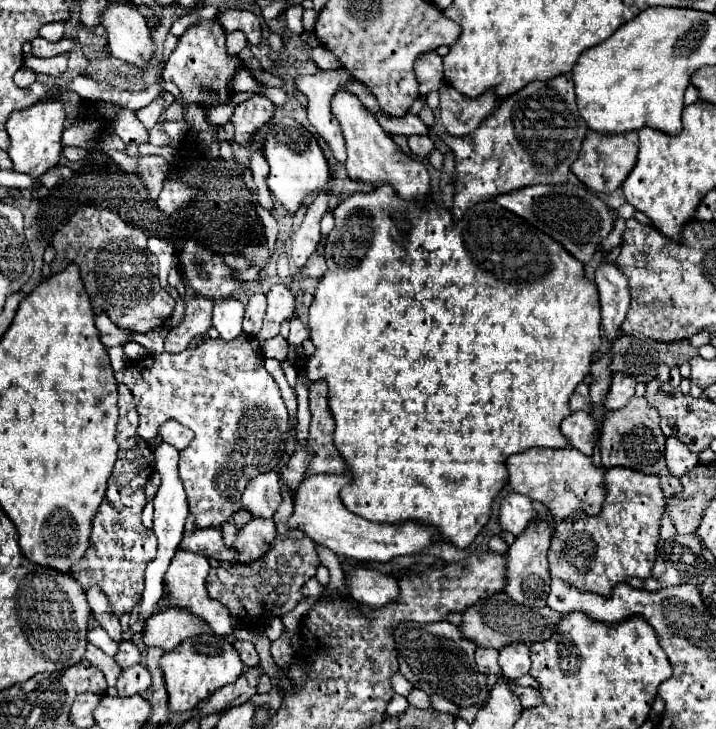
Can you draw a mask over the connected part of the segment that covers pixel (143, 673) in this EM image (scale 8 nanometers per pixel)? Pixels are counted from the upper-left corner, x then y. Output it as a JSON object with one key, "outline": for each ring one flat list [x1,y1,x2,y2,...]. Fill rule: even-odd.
{"outline":[[133,665,129,669,123,669,117,679,117,693,119,697,131,697,141,695,151,685,151,673,143,665]]}

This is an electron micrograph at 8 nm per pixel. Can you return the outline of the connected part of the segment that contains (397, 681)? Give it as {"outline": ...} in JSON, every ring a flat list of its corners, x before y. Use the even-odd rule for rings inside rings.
{"outline":[[395,673,395,677,391,679,391,685,393,685,393,689,395,689,395,693,397,695,403,695,403,697,407,697,409,693,411,693,411,685,409,685,409,681,405,679,405,677,401,677,401,673]]}

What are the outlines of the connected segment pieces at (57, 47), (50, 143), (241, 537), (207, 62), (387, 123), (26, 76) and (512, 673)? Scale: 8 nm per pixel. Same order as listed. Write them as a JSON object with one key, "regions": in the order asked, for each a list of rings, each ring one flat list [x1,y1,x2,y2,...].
{"regions":[[[37,37,33,43,33,55,35,57,41,57,41,59,47,59,47,57,55,57,55,55,61,55,65,51,71,51,73,47,73,41,71,39,63,39,59,43,51,43,51,41,45,41,43,37]],[[47,99,11,113,7,121,7,131,11,137,9,157,13,161,13,171,27,173,33,179,39,179,45,171,55,167,61,159,61,133,65,129,65,107,59,99]],[[251,519,245,527,237,531,235,543,231,545,239,555,239,565,251,565,259,561,265,553,273,549,275,543,275,523,271,519]],[[205,19,197,21,181,35,179,45,173,49,161,71,161,77,163,81,171,81,179,87,183,101,193,101,207,109,211,105,225,105,231,101,231,77,243,67,241,59,227,55,225,31,221,29,221,23,217,19]],[[378,113,376,117,382,128,389,134,410,136,428,133,428,129,425,129,425,124,418,115,407,113,403,117,396,118]],[[21,67,17,73,15,73,15,85,17,87,29,87,31,83,35,83,35,71,27,69,27,67]],[[513,643,499,651,499,665,503,671,503,677,517,679,521,675,527,675,531,669,529,659,529,645,525,643]]]}

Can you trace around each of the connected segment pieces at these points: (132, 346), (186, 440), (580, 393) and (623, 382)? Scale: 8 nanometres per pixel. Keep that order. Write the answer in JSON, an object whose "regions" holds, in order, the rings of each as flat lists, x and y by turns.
{"regions":[[[125,343,125,345,123,345,123,351,125,351,125,355,127,355,131,361,137,361,137,359,149,355,147,349,145,349,143,345,137,345,137,343]],[[167,421,167,423,163,423,159,427,159,437,165,443,169,443,169,445,173,445,173,447,177,447,181,451,181,449,185,449,191,443,193,431,187,429,185,425,177,423,177,421]],[[579,383,571,397,571,411,589,411,589,387,587,383]],[[615,373,609,385,609,397,605,399,605,409,615,411,621,409,625,403,629,403,629,399,635,395,635,385,637,383,633,381,633,377,625,373]]]}

